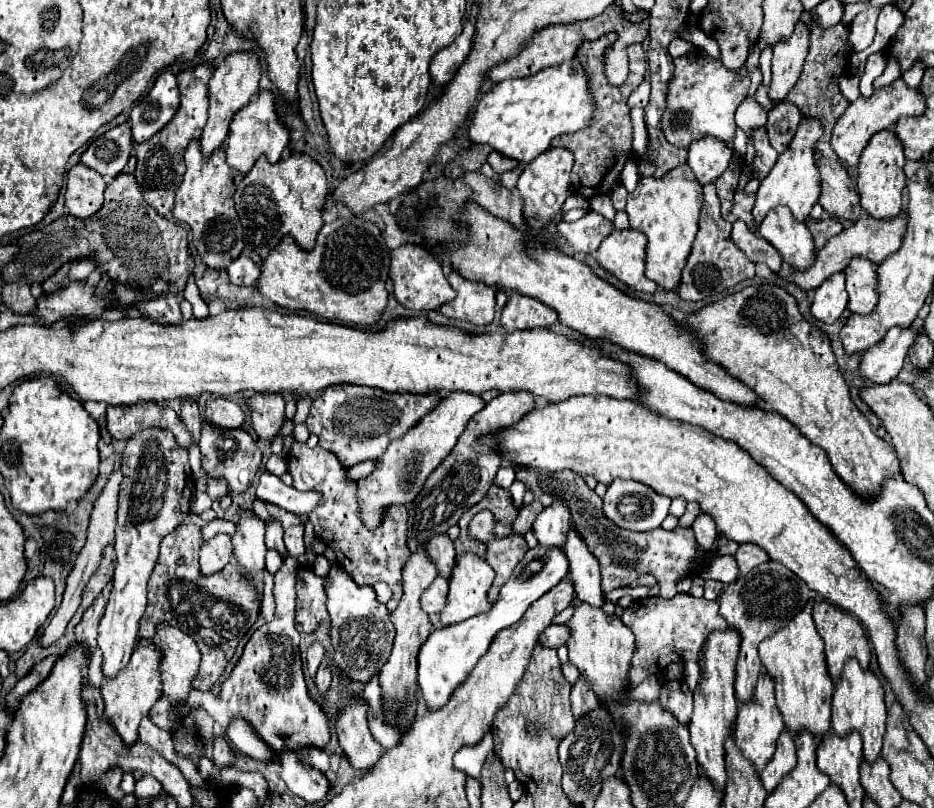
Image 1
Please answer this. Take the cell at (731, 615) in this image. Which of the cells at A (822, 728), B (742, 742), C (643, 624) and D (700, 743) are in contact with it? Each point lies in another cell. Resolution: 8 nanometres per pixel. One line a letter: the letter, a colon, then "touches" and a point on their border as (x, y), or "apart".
A: touches (776, 632)
B: touches (753, 691)
C: touches (721, 614)
D: touches (736, 662)

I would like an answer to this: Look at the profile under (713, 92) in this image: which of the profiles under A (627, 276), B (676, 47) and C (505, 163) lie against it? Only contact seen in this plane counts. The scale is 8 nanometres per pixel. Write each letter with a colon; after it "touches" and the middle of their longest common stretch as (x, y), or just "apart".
A: apart
B: touches (686, 53)
C: apart

